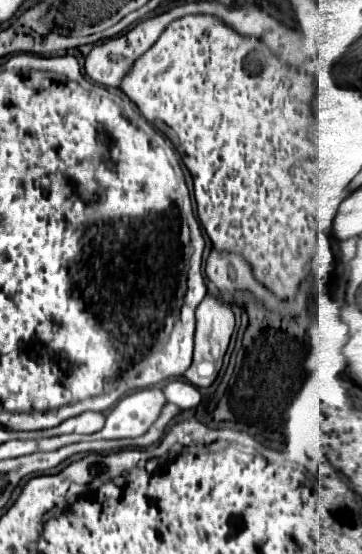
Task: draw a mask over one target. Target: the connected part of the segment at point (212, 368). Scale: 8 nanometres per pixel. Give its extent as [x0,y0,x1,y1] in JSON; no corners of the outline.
[184,295,235,388]

